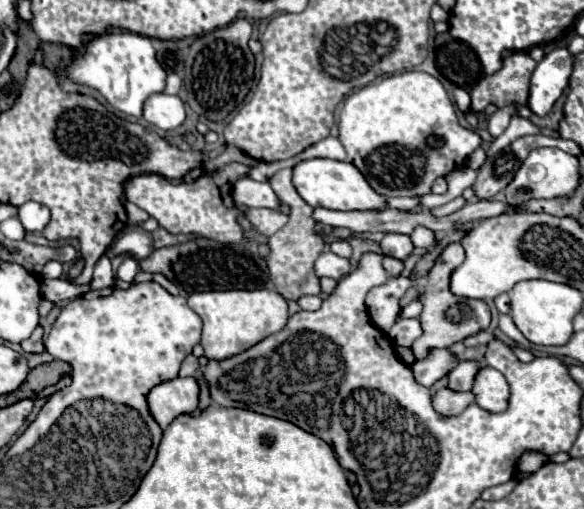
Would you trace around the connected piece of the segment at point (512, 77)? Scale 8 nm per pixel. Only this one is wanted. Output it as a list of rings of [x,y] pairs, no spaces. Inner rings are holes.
[[[526,51],[508,53],[504,67],[498,73],[480,79],[470,91],[472,109],[482,115],[488,103],[496,103],[498,107],[512,103],[524,105],[528,101],[528,85],[534,67],[536,61]]]

